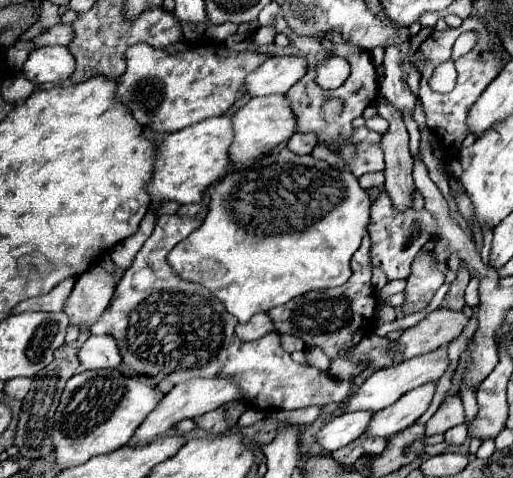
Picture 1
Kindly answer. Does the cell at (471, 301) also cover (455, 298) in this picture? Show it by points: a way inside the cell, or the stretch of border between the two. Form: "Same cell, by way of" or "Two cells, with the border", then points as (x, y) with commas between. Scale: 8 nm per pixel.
Two cells, with the border (466, 306), (465, 290), (471, 278)

